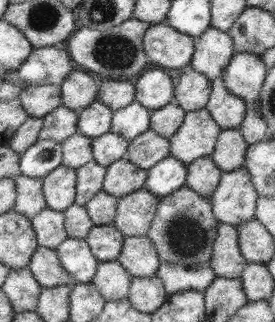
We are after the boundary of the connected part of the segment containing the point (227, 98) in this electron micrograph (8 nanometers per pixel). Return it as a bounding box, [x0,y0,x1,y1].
[204,76,245,128]

